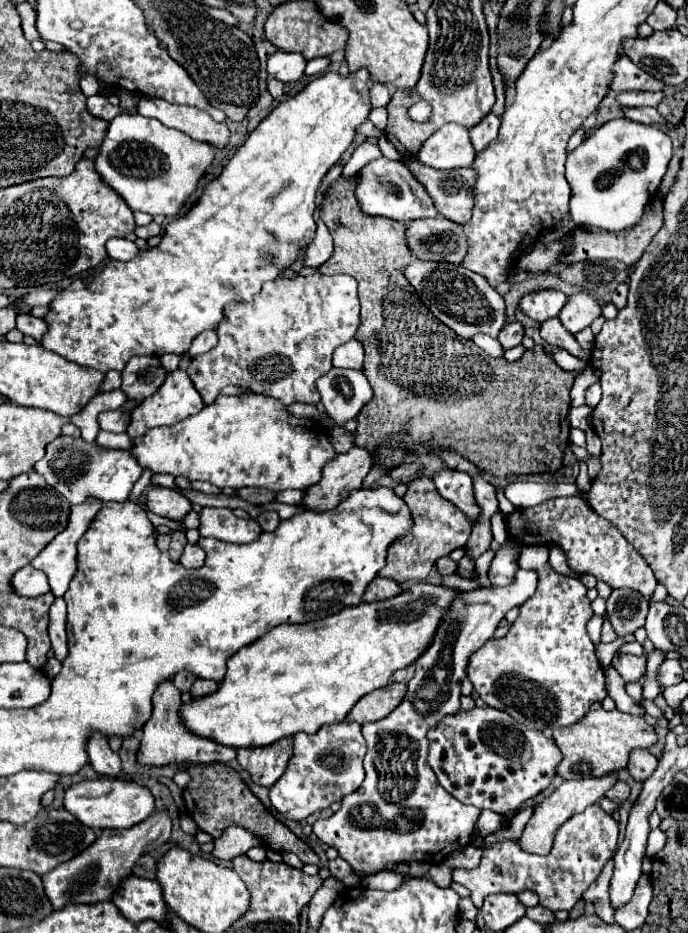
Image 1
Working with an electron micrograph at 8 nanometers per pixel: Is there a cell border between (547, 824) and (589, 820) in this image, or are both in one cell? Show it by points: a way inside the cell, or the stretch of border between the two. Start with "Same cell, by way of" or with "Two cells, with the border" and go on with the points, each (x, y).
Two cells, with the border (517, 840), (521, 850), (538, 855), (547, 855), (551, 851), (558, 827), (561, 827), (575, 814), (580, 814), (589, 806), (598, 803)

